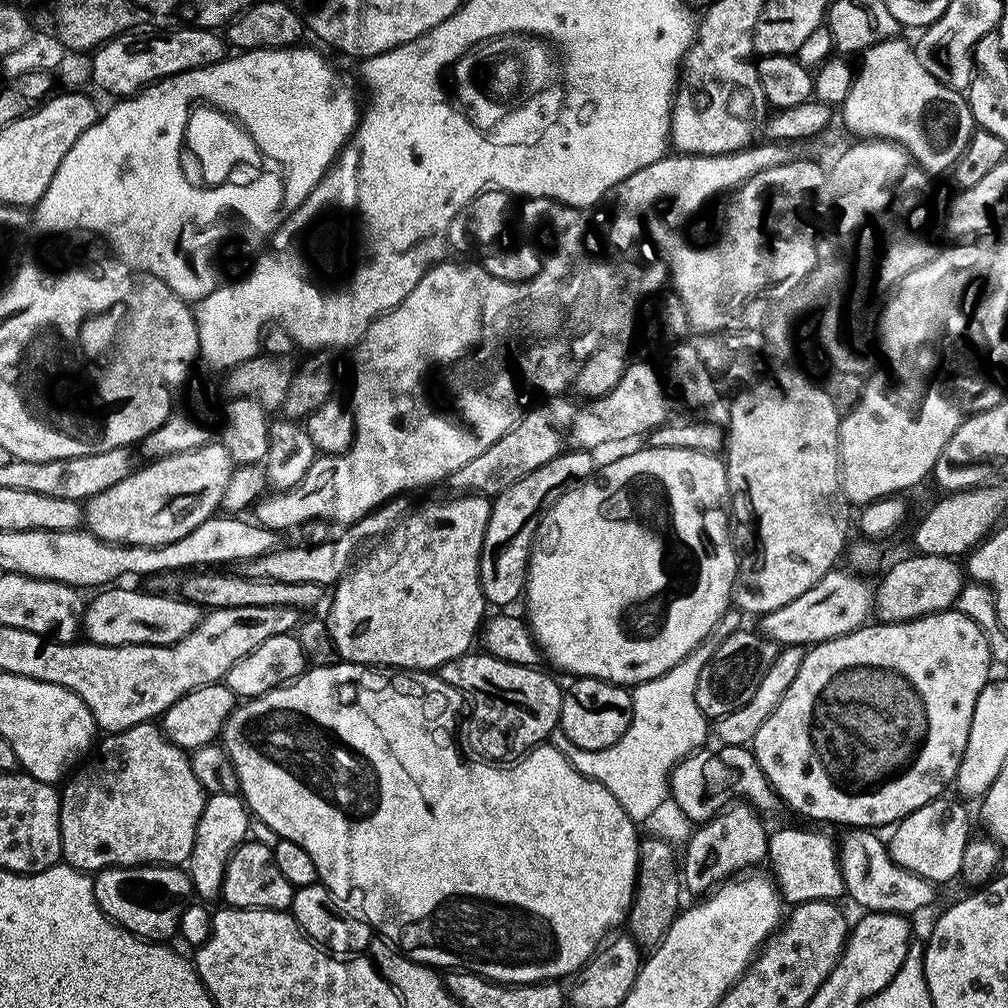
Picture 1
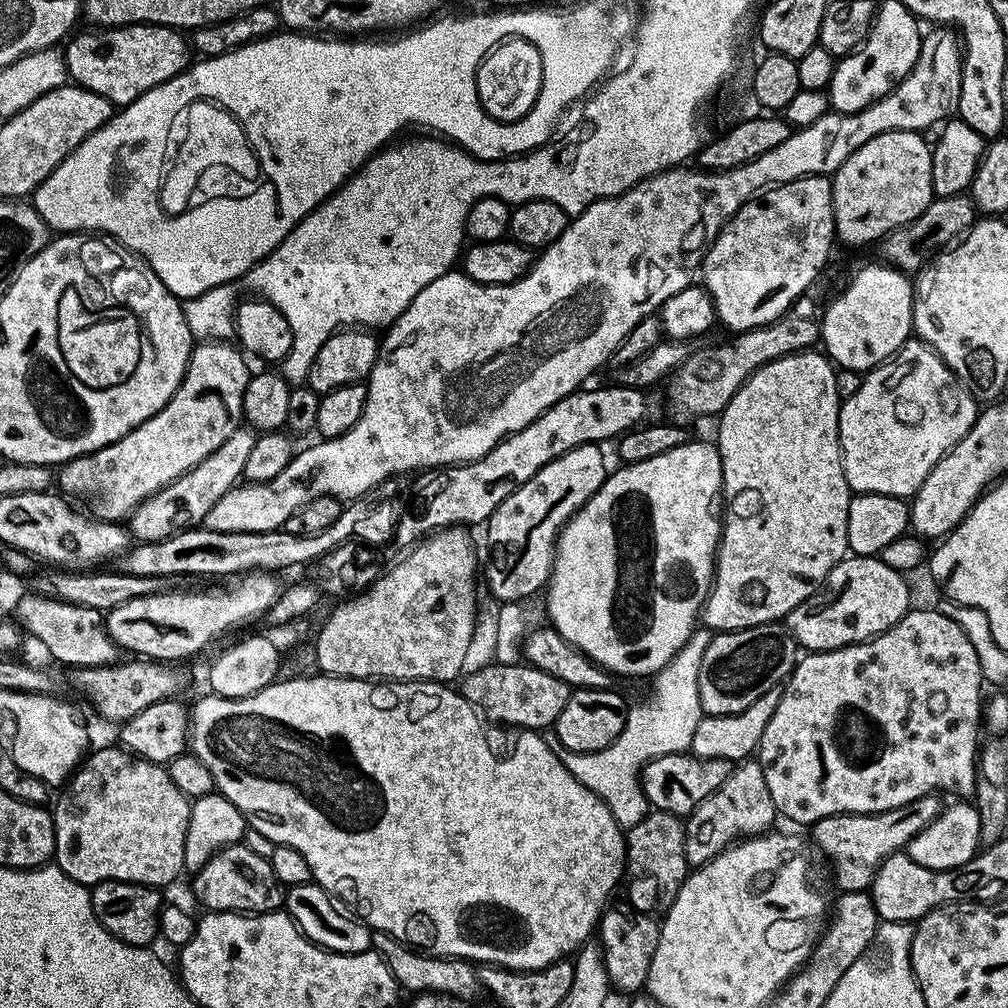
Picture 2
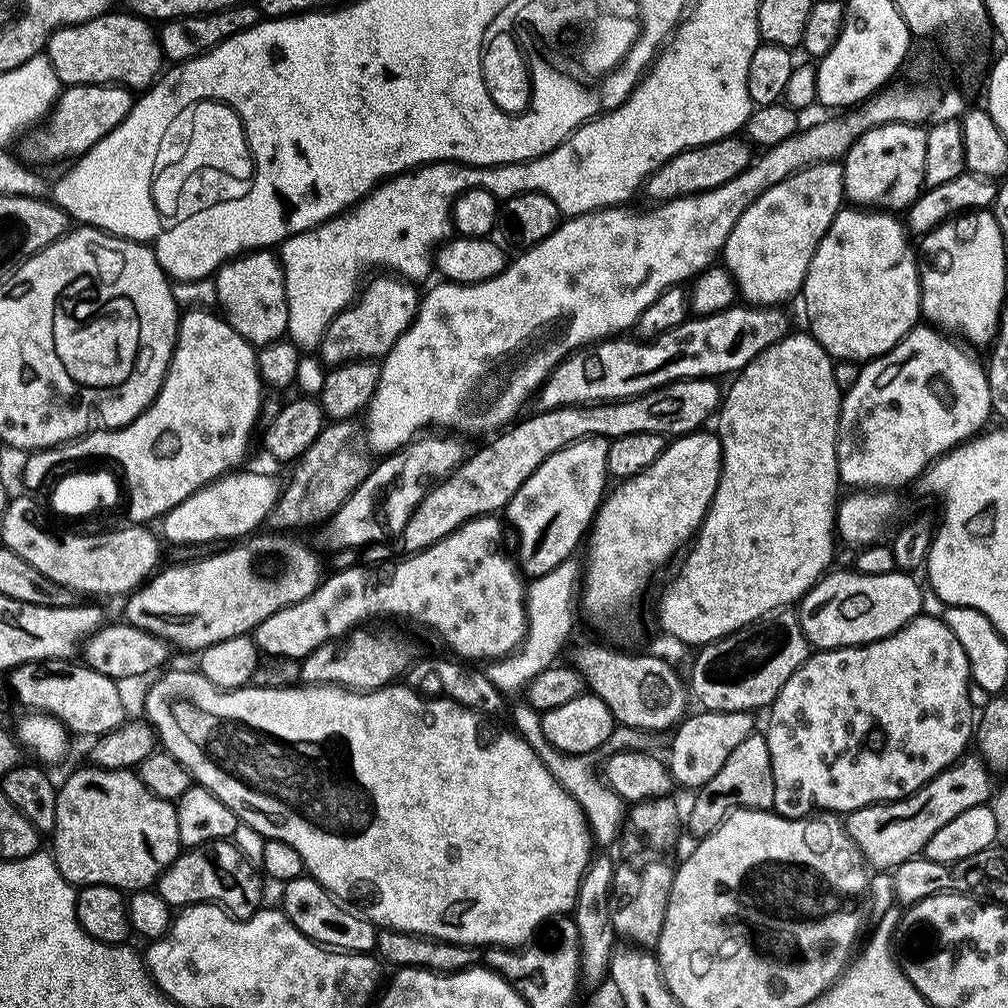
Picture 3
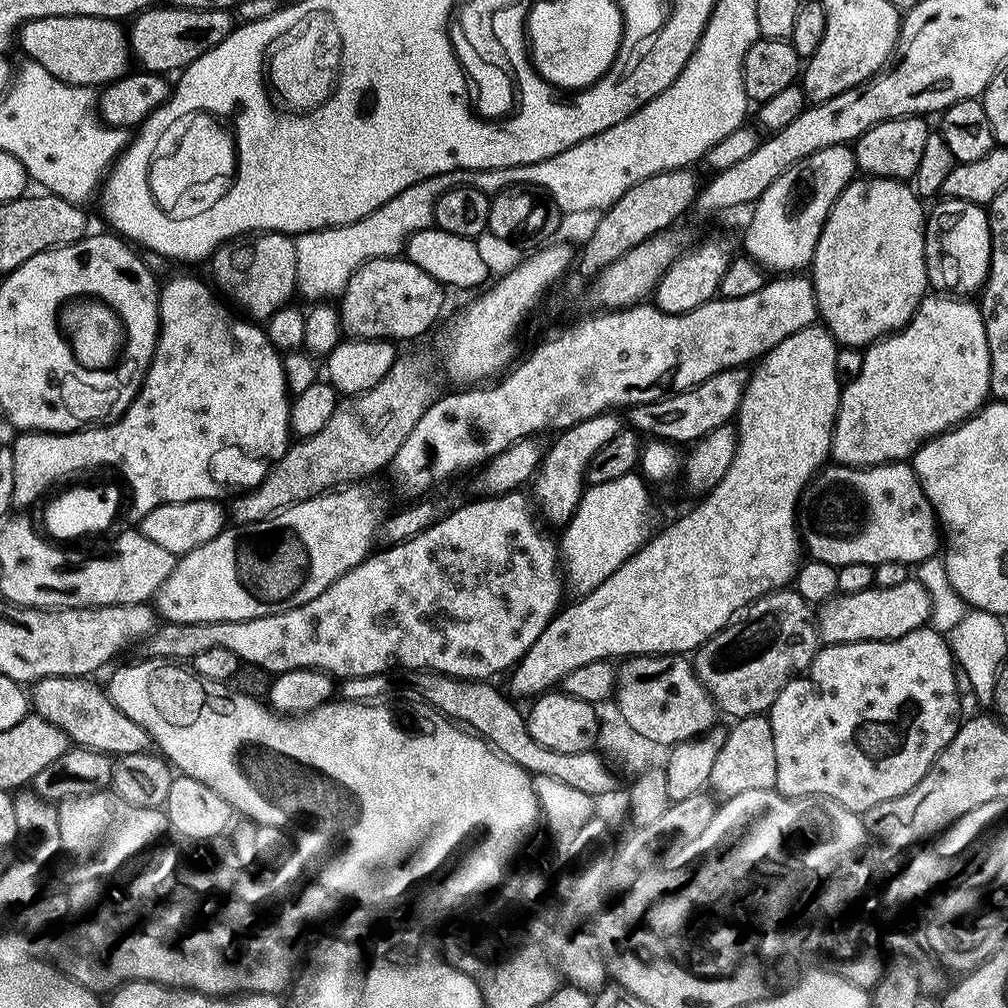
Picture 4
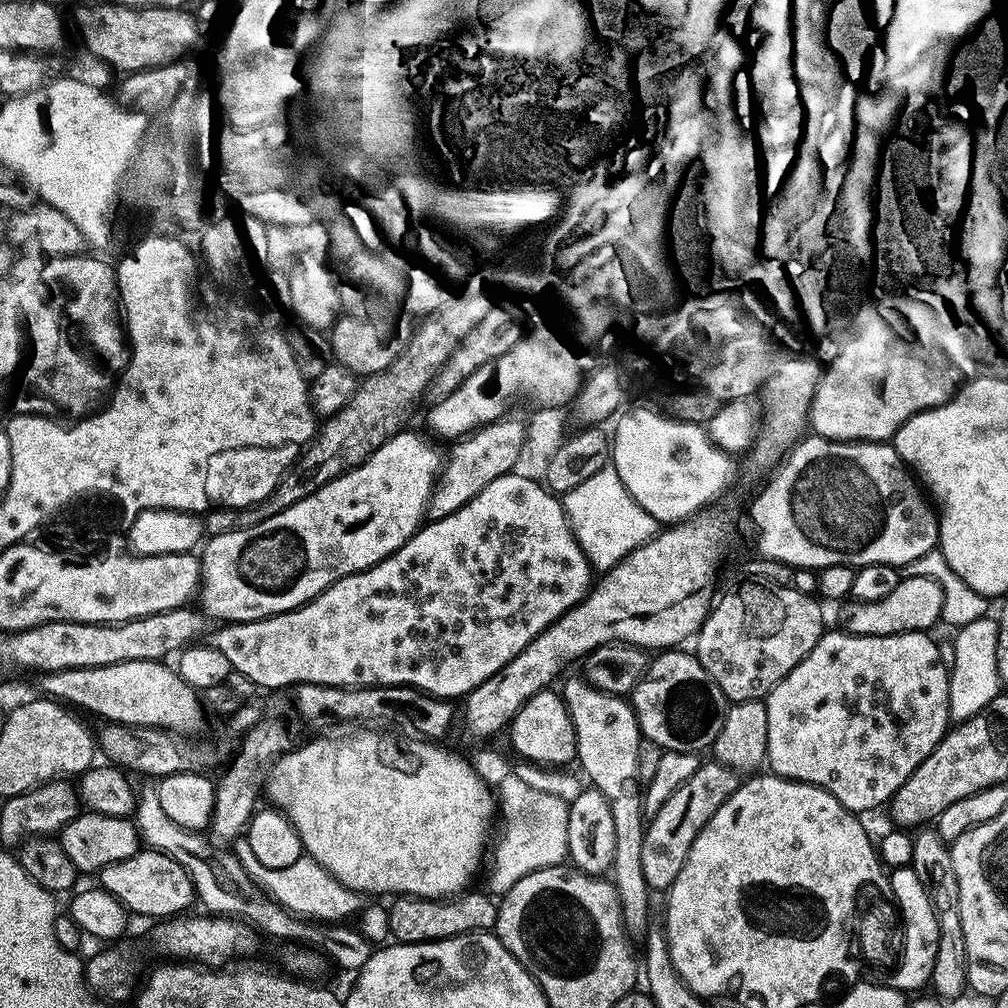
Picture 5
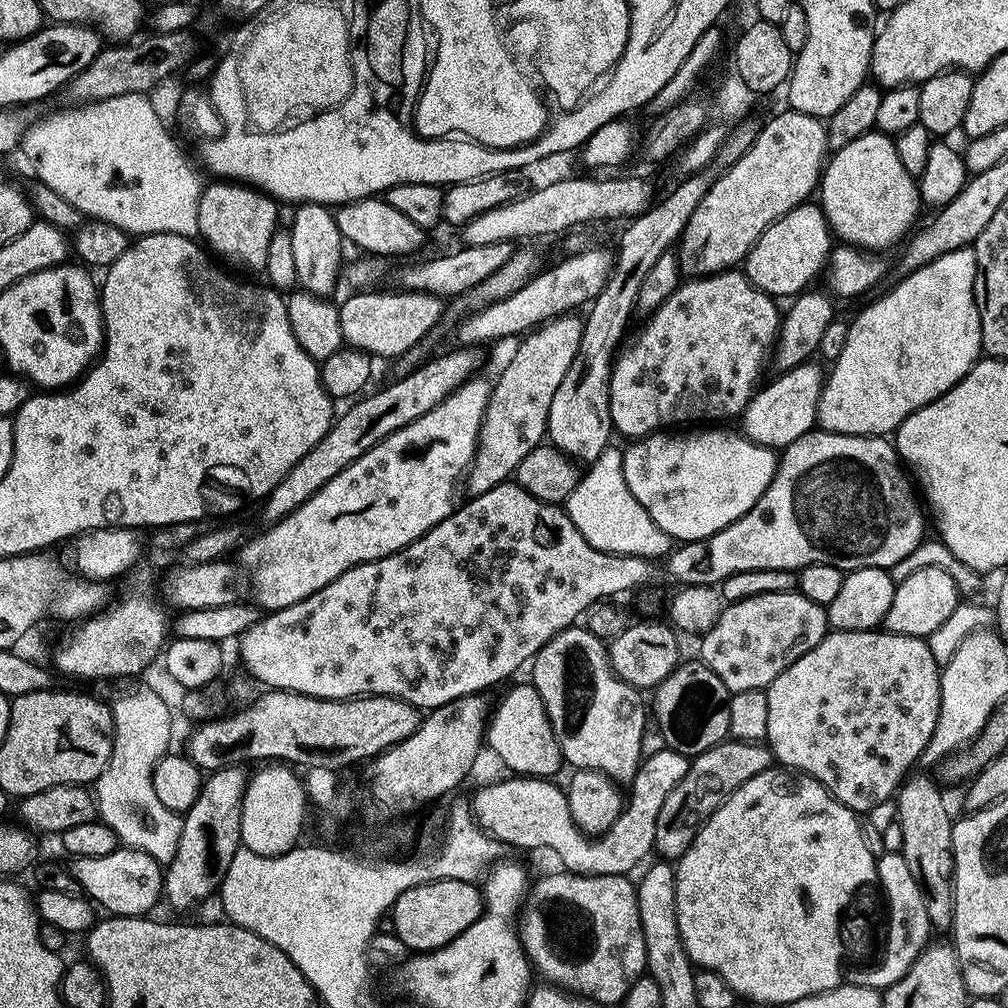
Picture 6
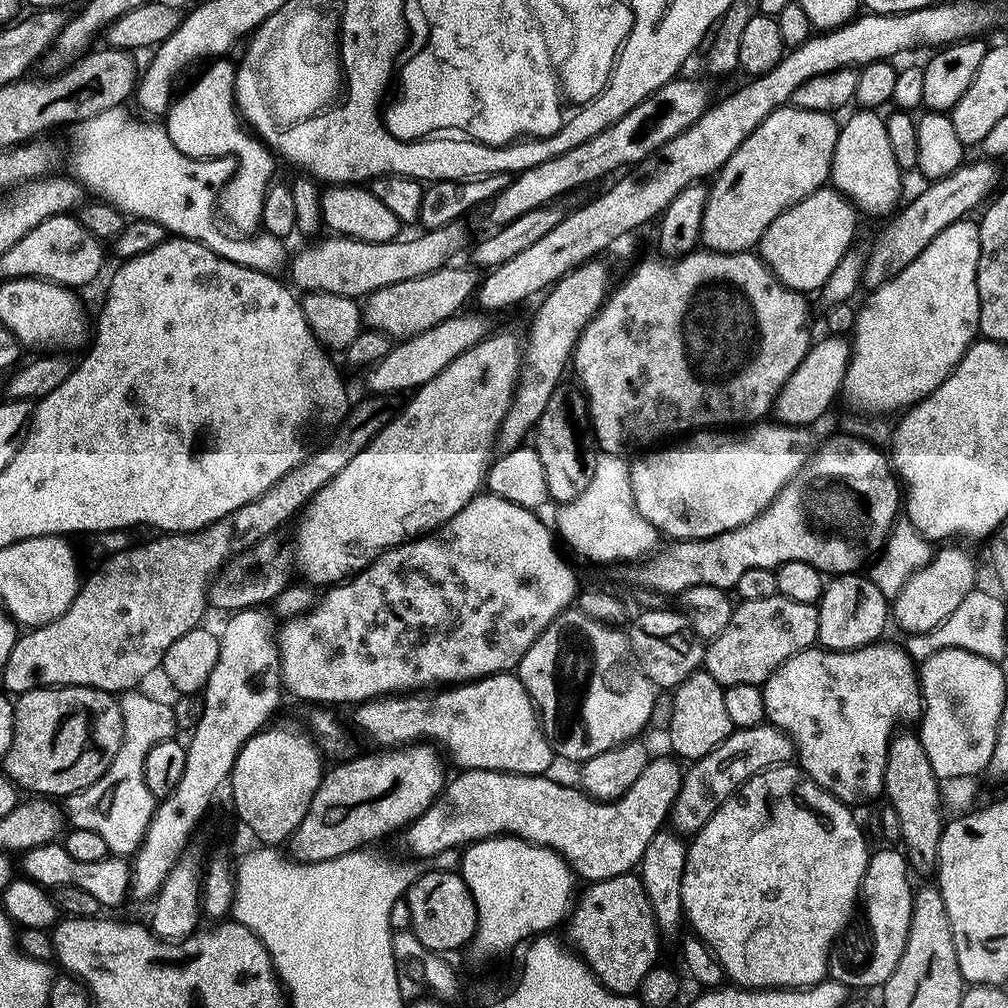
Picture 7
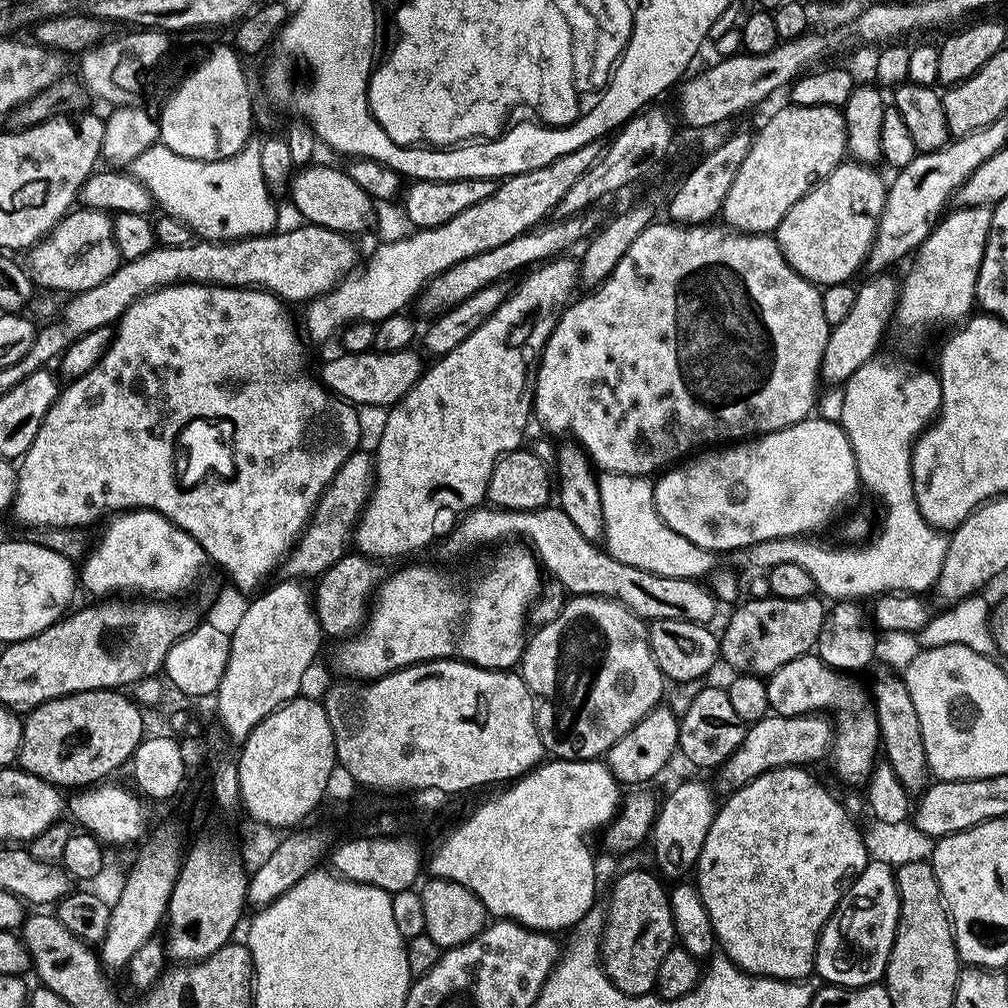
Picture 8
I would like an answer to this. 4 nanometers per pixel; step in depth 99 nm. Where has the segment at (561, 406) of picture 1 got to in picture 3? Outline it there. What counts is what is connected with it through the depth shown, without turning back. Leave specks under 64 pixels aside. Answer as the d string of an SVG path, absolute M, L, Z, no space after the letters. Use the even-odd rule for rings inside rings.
M699 378L676 380L670 384L662 385L652 392L643 393L641 396L630 397L626 400L610 400L604 403L566 405L565 408L546 408L536 410L533 416L525 415L517 419L511 426L505 427L499 434L493 435L489 444L484 444L476 453L465 455L464 463L451 472L445 480L437 482L426 498L414 510L414 514L408 523L407 539L416 540L415 547L422 549L433 544L435 540L441 540L449 536L458 526L462 526L468 520L479 516L490 516L507 509L510 498L518 494L518 486L550 458L550 454L558 454L566 446L570 446L579 440L585 440L587 436L603 436L609 441L618 439L628 434L658 434L665 438L684 436L687 432L694 432L705 427L708 419L717 415L722 403L722 388L716 385L712 378Z

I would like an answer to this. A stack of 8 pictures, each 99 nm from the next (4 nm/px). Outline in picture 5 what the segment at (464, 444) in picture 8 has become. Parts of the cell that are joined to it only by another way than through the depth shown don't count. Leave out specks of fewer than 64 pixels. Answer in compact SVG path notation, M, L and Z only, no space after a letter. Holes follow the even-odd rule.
M401 430L392 436L382 446L378 446L368 455L356 468L350 468L343 472L341 476L335 476L330 482L326 482L316 492L311 492L302 502L294 502L286 510L266 518L249 528L242 530L230 530L226 534L218 534L211 537L203 545L204 552L200 556L200 586L198 589L198 604L209 617L217 616L220 622L250 622L251 620L261 620L267 616L277 616L283 612L289 612L295 608L301 608L307 600L312 600L318 594L322 594L336 580L346 578L355 572L365 572L367 568L372 568L378 562L382 562L387 556L392 556L410 537L421 527L428 510L428 499L432 493L432 487L436 485L436 478L440 475L442 467L442 452L434 445L428 444L424 436L419 436L416 432Z

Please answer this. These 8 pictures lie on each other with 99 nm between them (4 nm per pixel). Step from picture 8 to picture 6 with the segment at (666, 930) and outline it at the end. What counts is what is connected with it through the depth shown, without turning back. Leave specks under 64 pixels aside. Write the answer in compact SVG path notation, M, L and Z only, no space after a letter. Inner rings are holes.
M559 870L531 885L526 907L518 916L518 931L524 953L531 967L545 976L549 985L577 996L591 998L597 1005L619 1005L630 986L645 975L646 938L642 938L642 918L638 918L636 884L622 876L577 876L575 872Z

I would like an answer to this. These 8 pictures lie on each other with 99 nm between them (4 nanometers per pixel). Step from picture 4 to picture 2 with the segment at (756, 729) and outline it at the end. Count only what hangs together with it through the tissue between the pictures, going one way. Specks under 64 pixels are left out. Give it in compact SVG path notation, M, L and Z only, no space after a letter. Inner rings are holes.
M749 758L737 763L719 790L704 798L683 823L684 850L689 867L694 870L700 868L734 841L765 835L775 825L773 822L777 818L778 813L760 762Z

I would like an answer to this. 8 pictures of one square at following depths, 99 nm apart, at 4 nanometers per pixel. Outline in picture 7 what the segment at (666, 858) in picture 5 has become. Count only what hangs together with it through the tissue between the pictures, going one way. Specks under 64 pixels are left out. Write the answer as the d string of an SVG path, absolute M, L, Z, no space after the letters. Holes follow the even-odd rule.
M767 722L736 728L710 754L691 761L680 783L678 798L674 798L670 813L671 831L684 838L691 838L706 826L706 822L726 803L742 785L768 768L778 768L781 764L792 764L794 749L792 740L774 725Z

